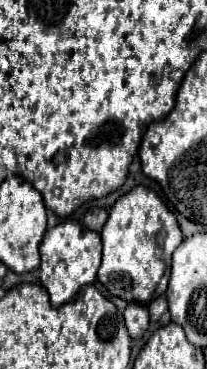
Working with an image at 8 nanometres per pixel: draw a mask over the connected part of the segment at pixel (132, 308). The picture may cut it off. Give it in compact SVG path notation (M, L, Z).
M128 304L124 310L124 320L126 320L126 328L130 332L130 338L138 340L142 338L142 334L148 328L148 310L144 304Z

